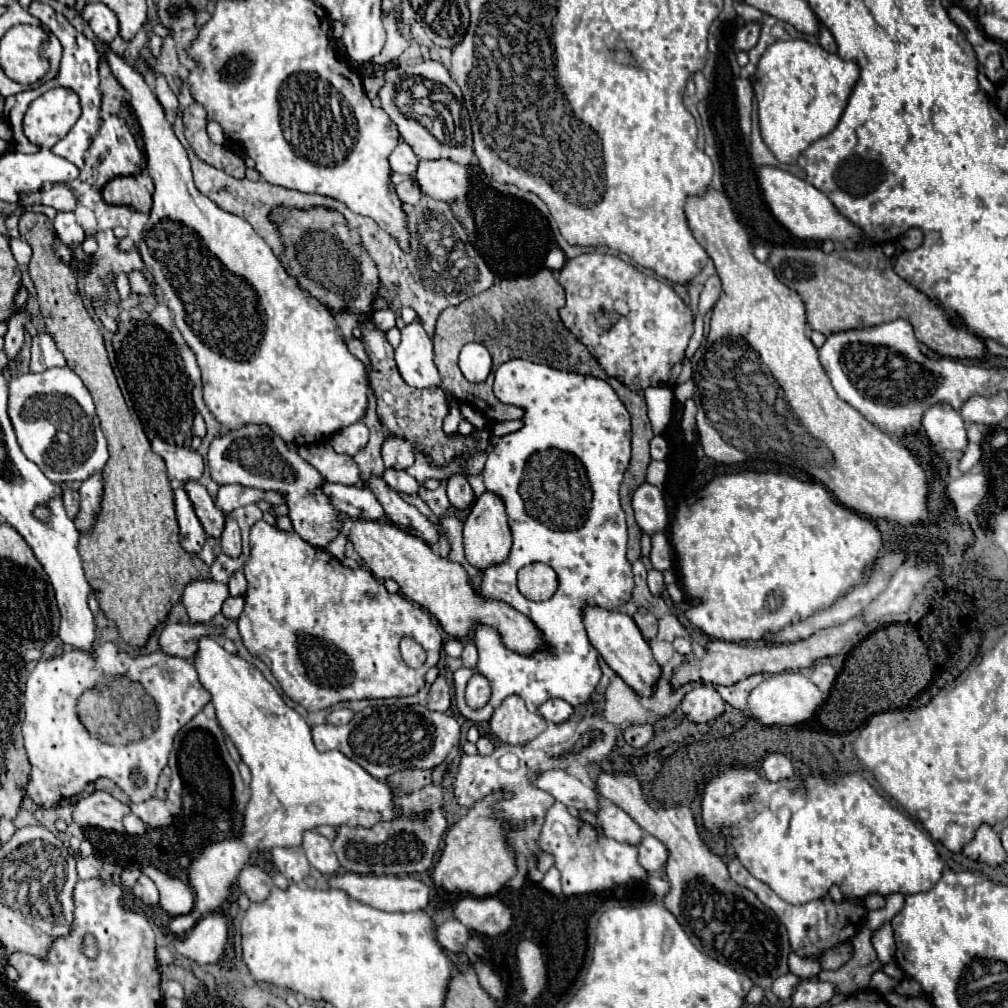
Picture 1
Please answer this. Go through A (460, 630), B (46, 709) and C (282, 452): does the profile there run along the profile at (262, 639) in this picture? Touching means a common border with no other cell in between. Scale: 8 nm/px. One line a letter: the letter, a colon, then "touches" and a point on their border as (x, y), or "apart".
A: touches (420, 606)
B: apart
C: touches (307, 541)

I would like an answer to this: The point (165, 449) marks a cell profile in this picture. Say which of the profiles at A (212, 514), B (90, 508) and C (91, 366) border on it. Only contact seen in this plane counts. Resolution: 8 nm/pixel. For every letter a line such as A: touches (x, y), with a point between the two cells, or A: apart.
A: touches (190, 481)
B: apart
C: touches (162, 461)

